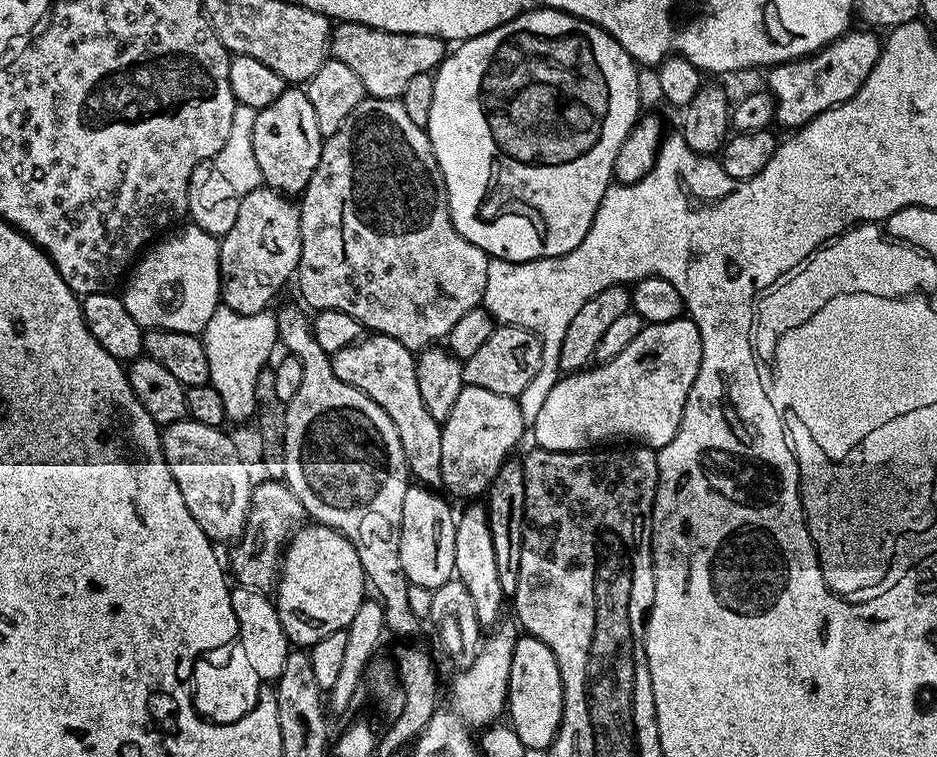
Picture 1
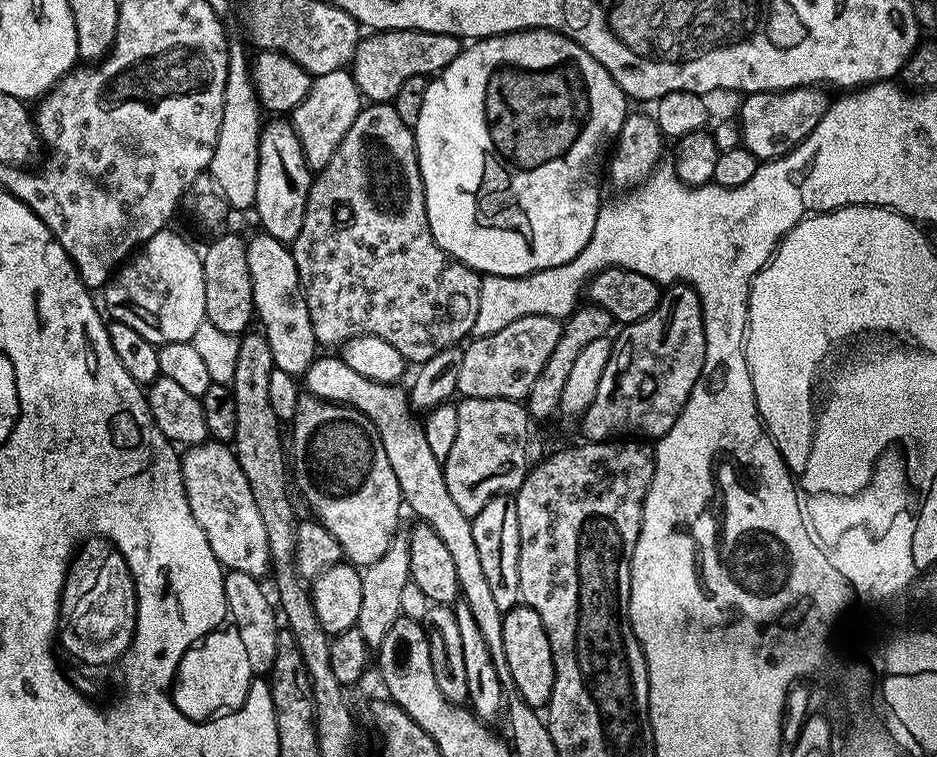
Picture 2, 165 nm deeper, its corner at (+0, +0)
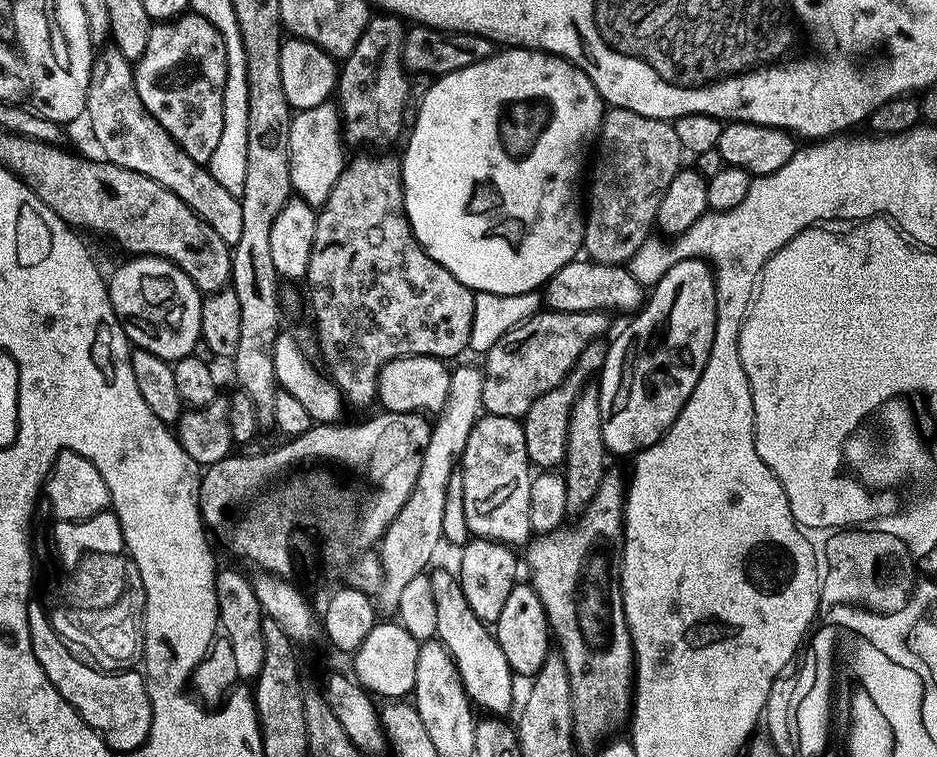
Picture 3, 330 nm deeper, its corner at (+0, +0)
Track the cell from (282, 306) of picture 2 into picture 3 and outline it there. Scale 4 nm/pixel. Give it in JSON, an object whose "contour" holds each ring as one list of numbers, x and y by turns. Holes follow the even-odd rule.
{"contour":[[104,46,95,53,86,90,86,121,92,127,92,136,100,147,99,155,112,164,122,166,126,170,134,170,134,174,146,174,146,178,154,178,158,186,166,186,190,210,194,210,207,222,230,246,236,245,242,238,242,206,237,193,226,190,222,182,218,182,208,173,207,167,194,162,179,142,161,126,155,118,142,106,142,98,138,98,136,83,132,77,133,65,122,58,122,50,114,46]]}

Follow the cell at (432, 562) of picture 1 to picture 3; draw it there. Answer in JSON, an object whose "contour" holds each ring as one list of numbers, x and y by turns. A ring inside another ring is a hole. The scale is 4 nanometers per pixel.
{"contour":[[440,568,436,573,431,573,430,587,434,610,438,610,436,636,454,658,469,700,477,709,485,708,485,713,508,714,504,712,512,708,514,673,506,662,506,654,502,654,502,646,498,646,495,635,480,621,478,614,470,610,470,602,466,602,466,594,462,594,455,571,447,572,446,569]]}

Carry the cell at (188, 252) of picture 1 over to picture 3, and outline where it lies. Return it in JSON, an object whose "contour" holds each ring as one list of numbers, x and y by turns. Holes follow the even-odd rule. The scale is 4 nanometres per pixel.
{"contour":[[161,256,128,258,107,277,107,296,118,322,135,347,175,362,193,355,201,343,202,293,174,262],[197,344,197,348,196,348]]}

